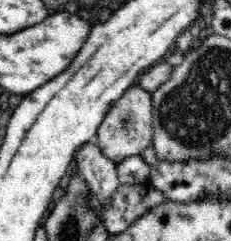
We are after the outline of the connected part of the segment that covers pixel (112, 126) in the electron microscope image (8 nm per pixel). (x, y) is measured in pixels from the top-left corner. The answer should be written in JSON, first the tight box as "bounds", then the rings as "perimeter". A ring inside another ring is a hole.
{"bounds":[97,84,152,162],"perimeter":[[[139,84],[131,85],[114,103],[109,105],[103,122],[97,129],[100,151],[115,162],[141,154],[144,148],[152,146],[152,93]]]}

